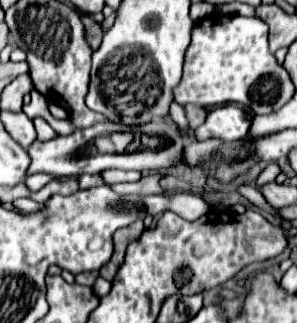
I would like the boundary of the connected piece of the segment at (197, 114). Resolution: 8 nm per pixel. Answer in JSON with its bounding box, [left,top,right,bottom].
[184,105,208,129]

